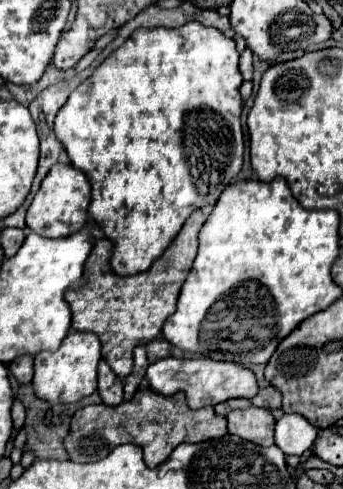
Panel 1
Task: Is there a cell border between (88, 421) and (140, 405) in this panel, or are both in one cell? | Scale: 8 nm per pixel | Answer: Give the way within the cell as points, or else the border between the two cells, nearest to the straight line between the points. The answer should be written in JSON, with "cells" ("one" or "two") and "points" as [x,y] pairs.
{"cells":"one","points":[[114,412]]}

